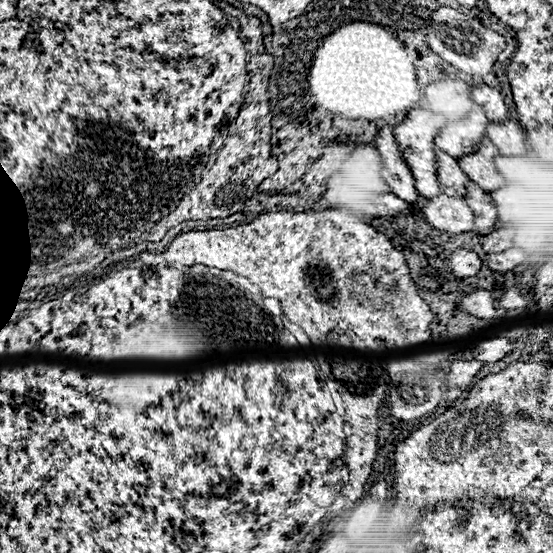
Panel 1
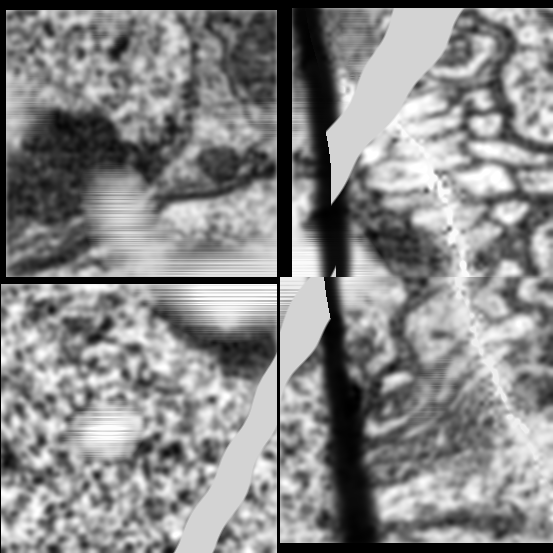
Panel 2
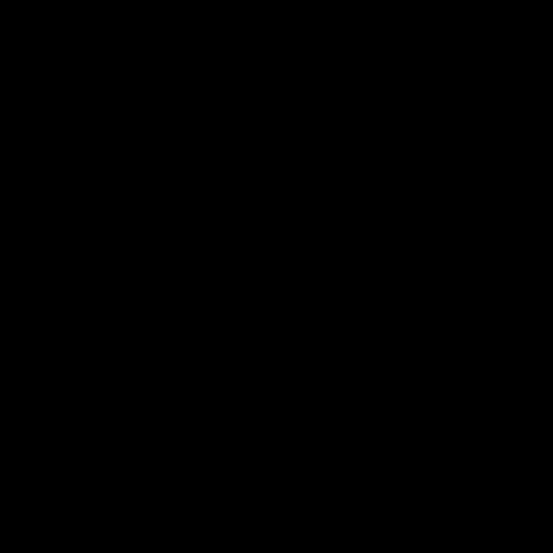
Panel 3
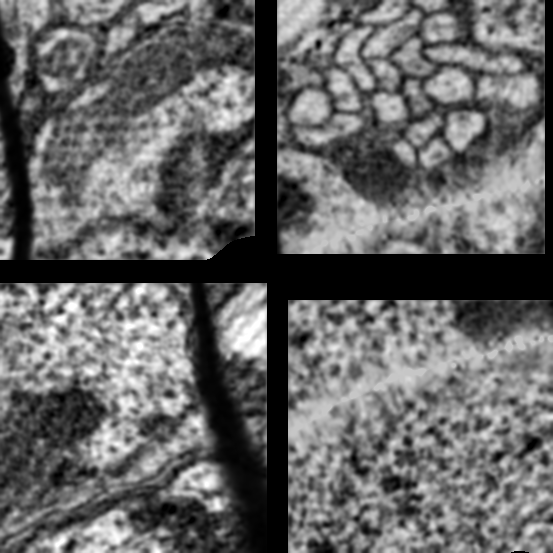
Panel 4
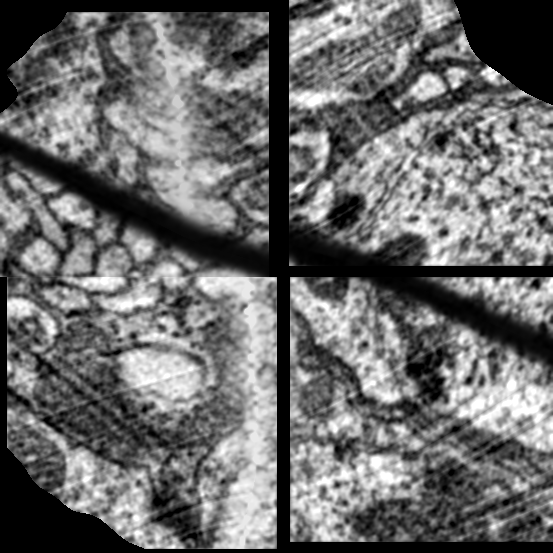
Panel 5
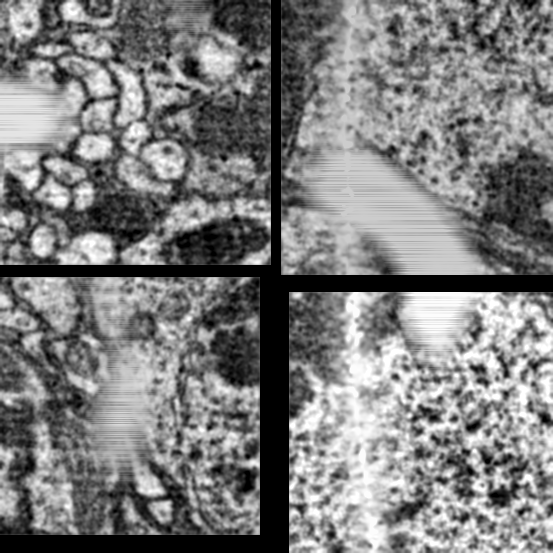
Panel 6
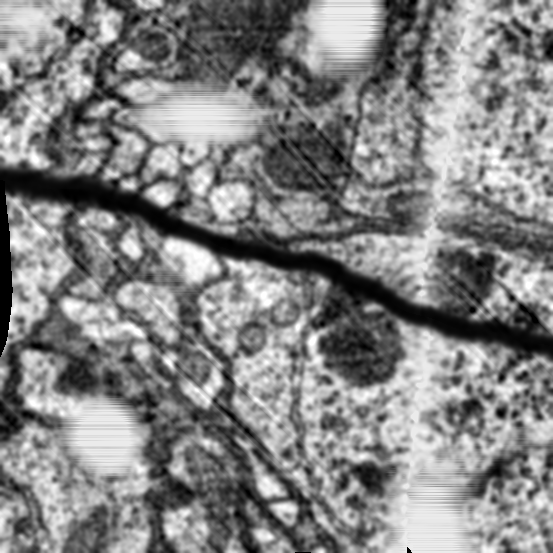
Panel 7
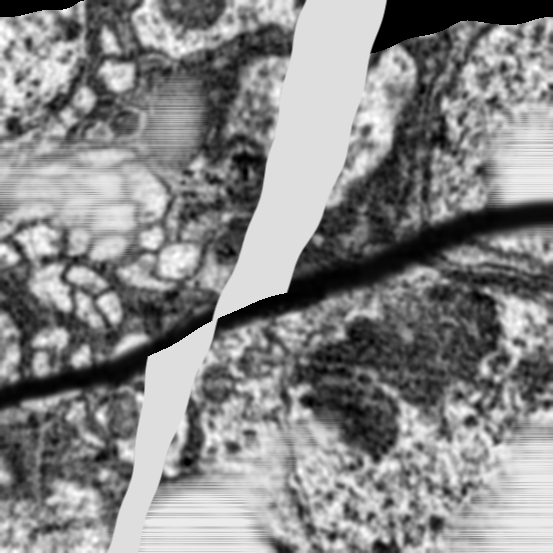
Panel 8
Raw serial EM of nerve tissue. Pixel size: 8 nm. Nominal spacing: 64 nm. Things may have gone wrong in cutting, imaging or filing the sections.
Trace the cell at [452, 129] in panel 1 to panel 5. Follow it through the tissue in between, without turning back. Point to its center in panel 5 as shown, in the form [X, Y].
[101, 277]

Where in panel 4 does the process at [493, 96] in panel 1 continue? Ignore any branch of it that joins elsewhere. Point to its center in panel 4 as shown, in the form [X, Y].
[431, 4]

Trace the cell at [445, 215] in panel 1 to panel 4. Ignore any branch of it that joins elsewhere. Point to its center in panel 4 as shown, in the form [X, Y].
[388, 107]

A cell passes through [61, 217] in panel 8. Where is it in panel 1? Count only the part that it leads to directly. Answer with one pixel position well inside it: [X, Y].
[482, 172]

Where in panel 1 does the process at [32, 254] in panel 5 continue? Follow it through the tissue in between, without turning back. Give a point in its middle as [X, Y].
[509, 139]

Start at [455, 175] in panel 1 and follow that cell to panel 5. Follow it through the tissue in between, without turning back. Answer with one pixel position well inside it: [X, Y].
[113, 263]

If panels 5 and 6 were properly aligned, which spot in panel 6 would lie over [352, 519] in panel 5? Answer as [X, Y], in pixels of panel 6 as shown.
[448, 129]

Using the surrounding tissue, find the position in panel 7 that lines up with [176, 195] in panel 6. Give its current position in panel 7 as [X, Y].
[252, 236]

